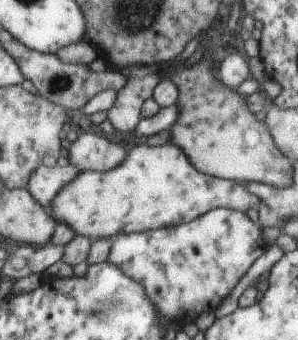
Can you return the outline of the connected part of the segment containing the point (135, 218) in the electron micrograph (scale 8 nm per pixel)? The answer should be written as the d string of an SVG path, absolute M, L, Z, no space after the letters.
M166 142L160 147L135 146L114 169L78 173L54 197L48 213L52 213L58 225L72 227L75 236L94 241L182 225L214 207L247 212L248 209L262 208L263 204L241 182L218 179L196 171L180 147Z

